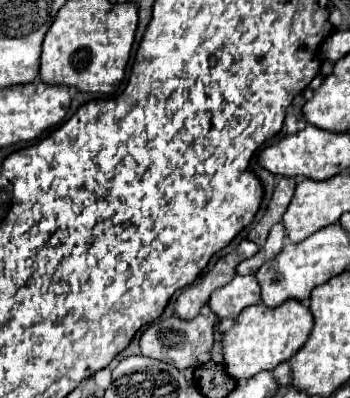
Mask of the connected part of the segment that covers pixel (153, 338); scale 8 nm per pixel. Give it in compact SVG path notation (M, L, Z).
M176 315L162 319L162 321L154 321L152 325L148 325L140 337L140 353L144 357L152 357L158 361L166 361L172 363L174 367L178 367L180 371L184 371L186 367L196 363L196 357L200 353L210 351L212 343L214 343L214 323L216 323L216 315L208 315L208 317L194 317L192 321L182 321L176 319Z

